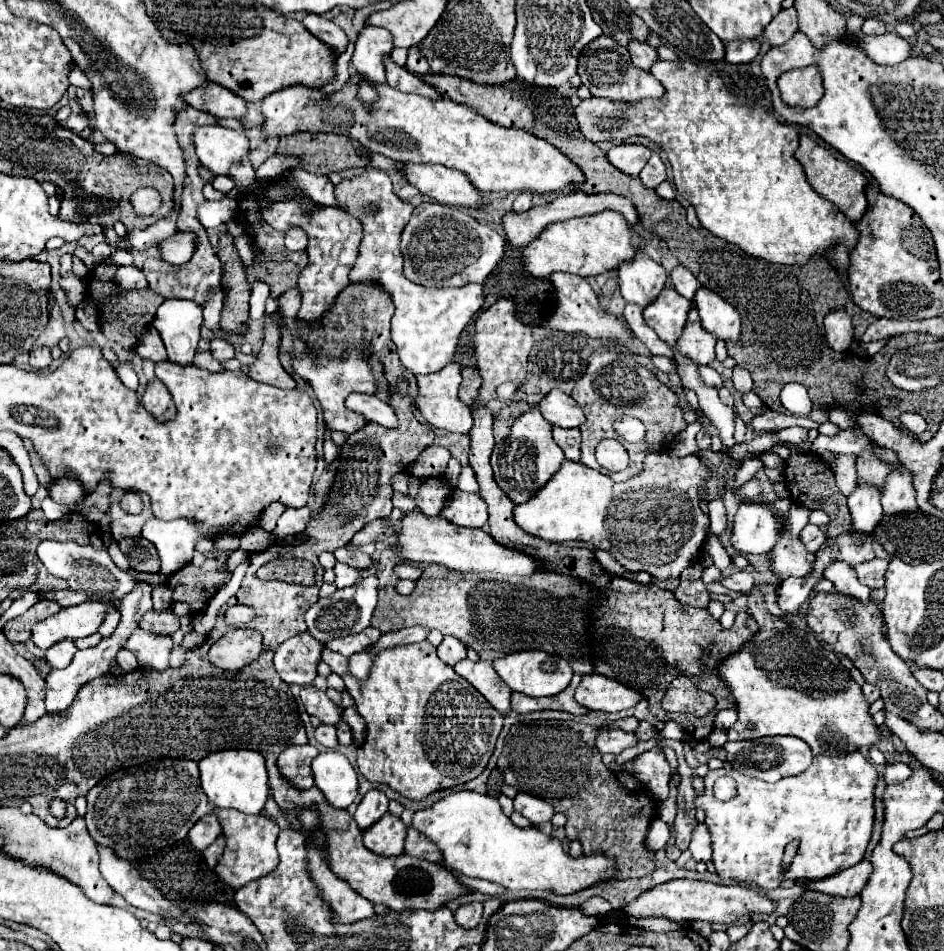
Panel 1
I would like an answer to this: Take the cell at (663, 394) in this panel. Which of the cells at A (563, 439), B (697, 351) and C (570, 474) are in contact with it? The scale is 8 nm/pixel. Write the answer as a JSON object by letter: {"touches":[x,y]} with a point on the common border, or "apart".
{"A":{"touches":[580,443]},"B":"apart","C":{"touches":[593,469]}}

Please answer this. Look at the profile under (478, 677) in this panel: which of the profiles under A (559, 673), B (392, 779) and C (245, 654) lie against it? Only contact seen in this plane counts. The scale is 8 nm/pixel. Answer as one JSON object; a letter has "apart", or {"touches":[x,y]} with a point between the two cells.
{"A":{"touches":[501,677]},"B":{"touches":[478,691]},"C":"apart"}

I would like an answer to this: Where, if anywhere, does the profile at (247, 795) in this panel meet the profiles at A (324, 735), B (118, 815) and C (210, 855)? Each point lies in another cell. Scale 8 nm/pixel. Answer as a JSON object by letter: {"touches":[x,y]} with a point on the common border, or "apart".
{"A":"apart","B":{"touches":[203,789]},"C":"apart"}

